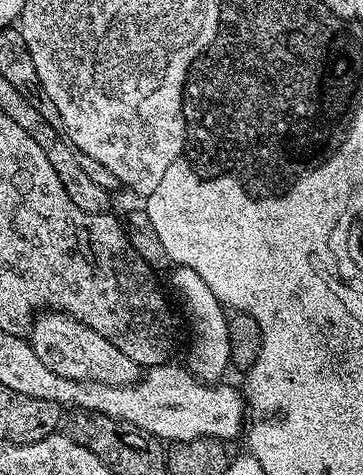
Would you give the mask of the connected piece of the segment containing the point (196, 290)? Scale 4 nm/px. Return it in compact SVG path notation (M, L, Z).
M176 267L170 276L172 282L175 283L176 290L179 291L180 298L183 299L183 308L187 311L187 324L195 331L191 336L191 353L187 356L188 362L186 361L189 371L198 380L204 382L222 381L226 377L223 375L229 372L231 362L229 326L225 306L215 297L213 290L205 286L205 281L202 280L201 274L197 274L197 270Z

